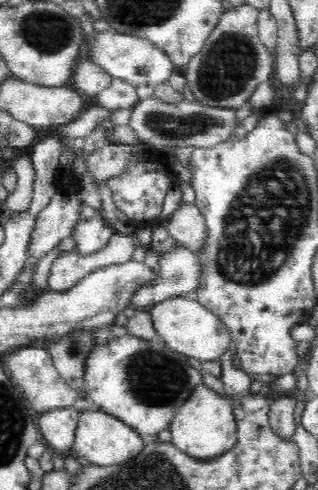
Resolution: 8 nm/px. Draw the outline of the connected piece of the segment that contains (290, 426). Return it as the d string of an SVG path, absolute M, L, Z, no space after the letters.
M280 395L272 400L270 411L268 411L268 422L274 434L292 440L296 431L294 422L294 411L296 411L296 399L294 397Z

